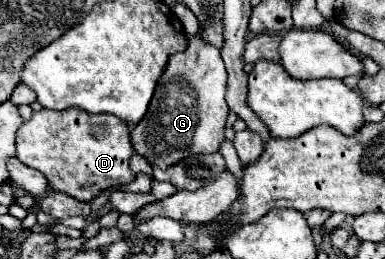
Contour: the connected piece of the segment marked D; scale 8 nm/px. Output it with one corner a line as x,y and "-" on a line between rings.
68,108
60,112
56,110
34,112
32,118
24,122
16,134
16,158
22,164
42,172
52,190
64,192
82,202
90,202
104,188
132,182
136,178
136,174
130,170
132,152
134,148
130,142
130,126
126,122
122,122
112,114
88,114
80,108

